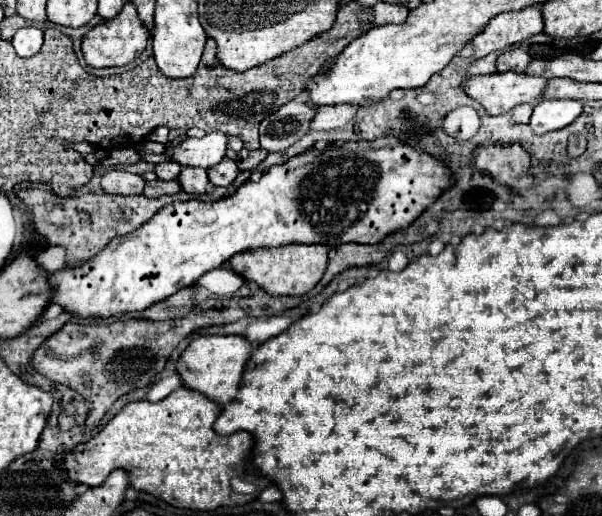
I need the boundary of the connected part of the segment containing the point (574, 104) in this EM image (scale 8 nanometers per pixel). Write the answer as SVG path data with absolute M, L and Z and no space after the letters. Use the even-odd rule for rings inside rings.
M543 99L531 115L529 127L535 135L559 131L571 125L583 113L583 103L577 99Z

